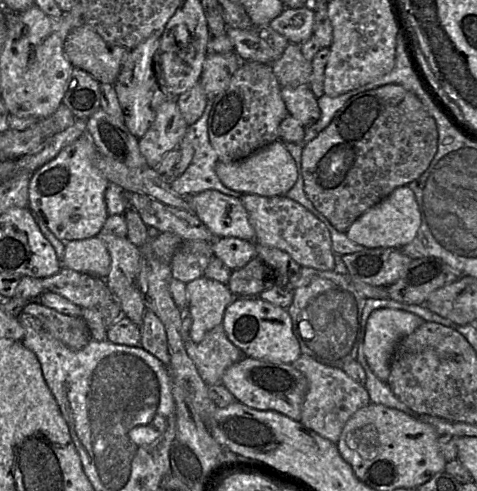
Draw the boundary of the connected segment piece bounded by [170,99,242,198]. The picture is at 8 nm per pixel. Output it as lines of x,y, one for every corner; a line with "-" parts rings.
213,99
207,100
200,118
188,126
184,136
190,140
194,148
194,155
184,173
175,178
170,185
174,193
179,195
194,195
206,190
216,190
239,198
242,193
226,187
215,172
217,154
210,144
208,136
208,118
212,106

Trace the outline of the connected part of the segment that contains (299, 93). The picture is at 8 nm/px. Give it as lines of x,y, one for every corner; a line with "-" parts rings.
309,85
282,87
281,96
289,114
304,127
310,127
319,120
321,111

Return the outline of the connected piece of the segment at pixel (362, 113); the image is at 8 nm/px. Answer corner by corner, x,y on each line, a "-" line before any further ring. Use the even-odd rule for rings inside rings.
386,84
364,91
349,99
331,123
302,151
304,191
315,208
340,232
346,233
352,223
396,188
407,186
429,167
438,146
434,118
420,99
399,84

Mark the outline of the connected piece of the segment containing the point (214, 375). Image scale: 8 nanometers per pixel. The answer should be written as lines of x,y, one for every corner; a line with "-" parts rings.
184,314
180,332
185,349
197,367
204,382
207,385
220,384
226,369
242,359
247,358
247,356
245,356
245,354
228,339
223,324
220,324
207,332
200,342
194,342
191,337
192,323
191,316

